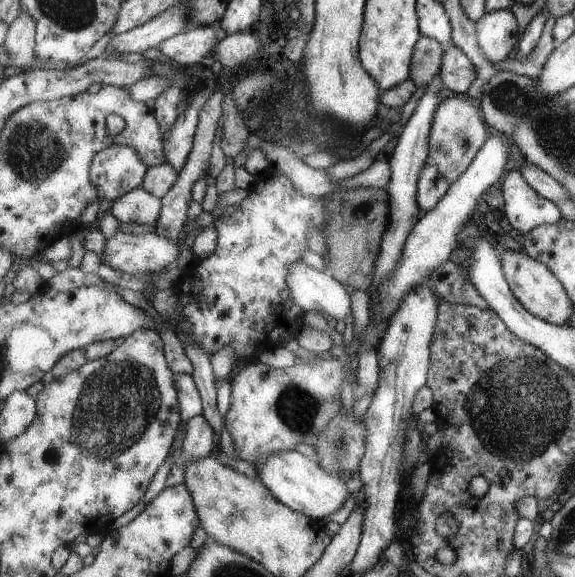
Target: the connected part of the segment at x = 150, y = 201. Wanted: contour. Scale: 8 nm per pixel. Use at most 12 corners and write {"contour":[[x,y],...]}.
{"contour":[[140,186],[113,202],[119,222],[157,223],[162,198]]}

